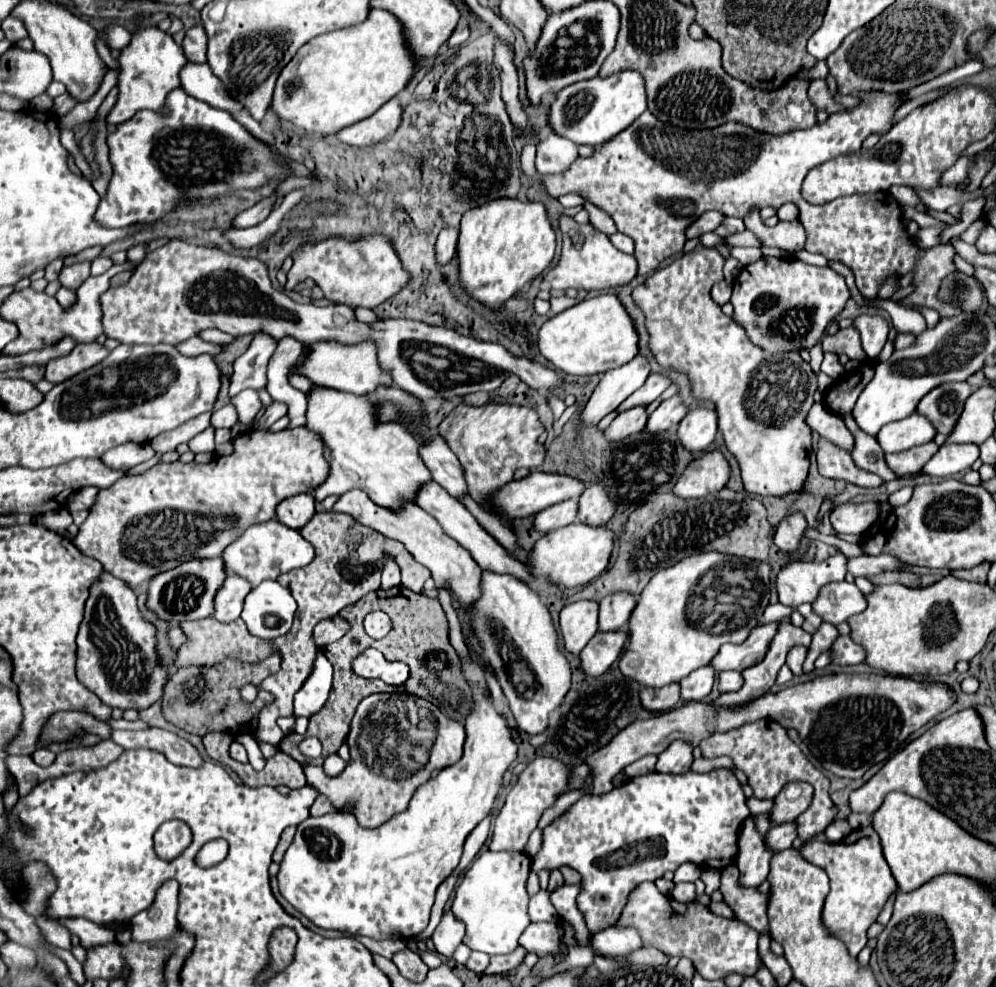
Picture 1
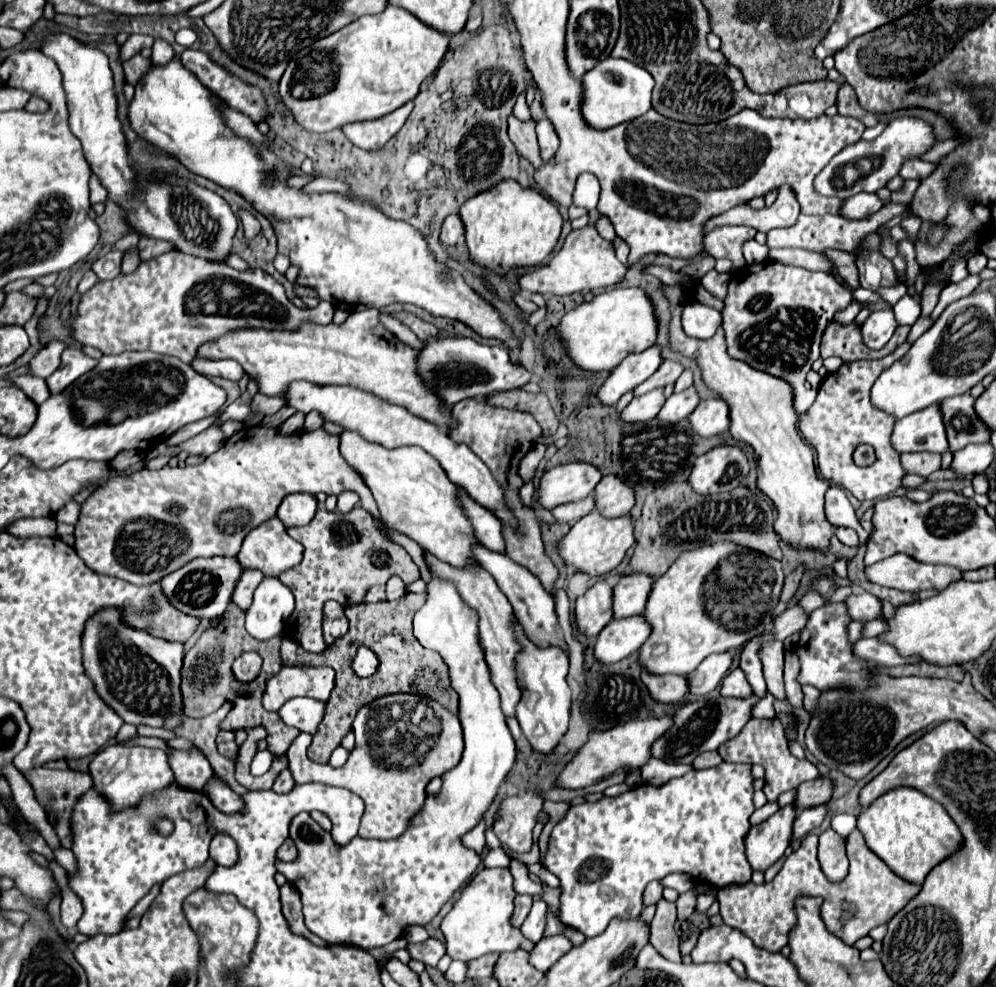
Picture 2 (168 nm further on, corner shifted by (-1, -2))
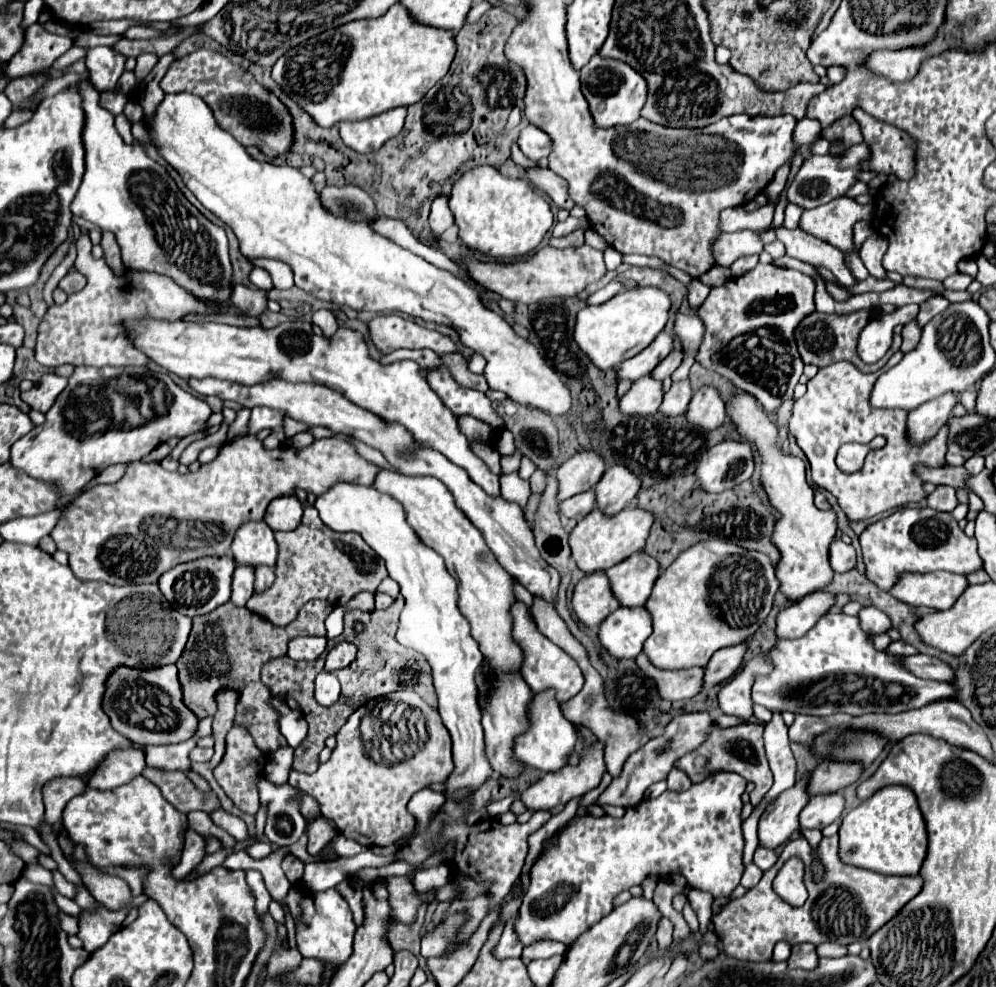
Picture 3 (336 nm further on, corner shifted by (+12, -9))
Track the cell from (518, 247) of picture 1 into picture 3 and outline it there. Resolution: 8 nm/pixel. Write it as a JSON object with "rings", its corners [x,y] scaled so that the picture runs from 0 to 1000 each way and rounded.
{"rings":[[[476,169],[468,177],[464,177],[464,181],[460,181],[460,185],[454,191],[450,208],[456,216],[458,228],[462,232],[462,236],[460,236],[462,244],[472,254],[480,254],[480,256],[490,258],[492,262],[500,262],[500,264],[528,260],[532,254],[536,254],[544,246],[548,234],[554,230],[554,214],[552,214],[550,204],[544,198],[540,198],[540,194],[534,191],[530,183],[508,181],[496,169]]]}

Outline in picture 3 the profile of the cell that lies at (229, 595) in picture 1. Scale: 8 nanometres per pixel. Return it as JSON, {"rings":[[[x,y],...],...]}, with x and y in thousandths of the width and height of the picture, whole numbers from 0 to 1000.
{"rings":[[[237,574],[231,611],[235,611],[237,615],[247,615],[249,607],[255,601],[253,593],[255,593],[255,576],[253,574]]]}

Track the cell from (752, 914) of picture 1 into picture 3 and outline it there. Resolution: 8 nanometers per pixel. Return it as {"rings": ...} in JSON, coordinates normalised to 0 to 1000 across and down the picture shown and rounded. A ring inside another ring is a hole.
{"rings":[[[841,846],[827,848],[823,852],[823,870],[831,880],[831,889],[825,895],[815,893],[813,884],[813,856],[807,848],[793,850],[779,876],[771,882],[767,882],[763,895],[743,911],[733,911],[721,925],[715,927],[717,943],[725,953],[725,964],[731,966],[737,972],[745,974],[773,974],[775,961],[781,953],[789,953],[793,957],[813,953],[817,957],[837,953],[843,957],[853,957],[857,953],[869,953],[878,943],[882,943],[890,933],[894,933],[916,909],[920,909],[926,901],[924,887],[918,889],[892,889],[884,887],[871,880],[855,878],[851,874],[845,874],[841,864]],[[801,868],[805,870],[809,878],[809,901],[811,911],[805,919],[795,919],[785,909],[781,909],[775,901],[775,893],[781,884],[781,880],[793,870]]]}

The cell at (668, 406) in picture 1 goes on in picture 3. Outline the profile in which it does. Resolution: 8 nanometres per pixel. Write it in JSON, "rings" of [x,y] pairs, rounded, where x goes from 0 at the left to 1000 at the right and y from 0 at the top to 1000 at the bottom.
{"rings":[[[691,384],[675,388],[673,396],[667,400],[667,406],[663,410],[663,418],[669,422],[681,422],[691,414],[691,408],[695,404],[695,394]]]}

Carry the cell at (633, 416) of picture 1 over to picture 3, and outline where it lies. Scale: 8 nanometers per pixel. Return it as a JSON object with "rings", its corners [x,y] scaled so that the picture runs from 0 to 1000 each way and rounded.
{"rings":[[[649,380],[643,386],[637,386],[633,396],[622,404],[622,416],[627,420],[655,420],[665,408],[665,388],[655,386]]]}

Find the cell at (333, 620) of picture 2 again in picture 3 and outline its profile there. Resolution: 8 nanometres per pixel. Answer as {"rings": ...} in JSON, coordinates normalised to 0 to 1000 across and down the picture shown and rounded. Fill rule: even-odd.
{"rings":[[[309,609],[301,617],[299,627],[289,635],[277,635],[271,629],[263,627],[261,623],[255,623],[247,615],[235,615],[233,611],[225,611],[223,615],[219,615],[219,619],[213,619],[211,623],[197,625],[189,651],[185,656],[185,662],[177,670],[185,714],[199,728],[205,728],[217,722],[215,706],[221,698],[239,700],[241,708],[237,714],[235,735],[245,737],[255,747],[263,763],[273,763],[283,755],[287,757],[289,753],[287,749],[283,749],[279,739],[279,724],[269,714],[273,704],[271,704],[271,698],[261,690],[261,678],[267,670],[287,664],[287,656],[293,645],[299,645],[299,643],[327,645],[325,629],[331,619],[333,619],[333,613],[327,609]],[[229,674],[231,674],[231,682],[225,680]]]}

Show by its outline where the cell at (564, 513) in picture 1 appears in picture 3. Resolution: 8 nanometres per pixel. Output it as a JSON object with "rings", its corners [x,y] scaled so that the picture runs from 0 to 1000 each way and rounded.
{"rings":[[[594,495],[588,499],[580,499],[560,512],[562,522],[566,522],[570,526],[578,526],[578,528],[588,524],[594,516],[596,516],[596,497]]]}

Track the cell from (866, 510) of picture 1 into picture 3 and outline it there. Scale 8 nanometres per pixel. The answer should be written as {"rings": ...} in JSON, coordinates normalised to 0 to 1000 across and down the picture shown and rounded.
{"rings":[[[845,546],[835,548],[833,552],[833,572],[837,579],[847,581],[859,572],[859,558],[855,552],[849,552]]]}

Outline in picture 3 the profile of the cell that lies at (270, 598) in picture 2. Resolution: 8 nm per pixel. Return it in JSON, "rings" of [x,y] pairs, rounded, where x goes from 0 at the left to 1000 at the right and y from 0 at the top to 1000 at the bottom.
{"rings":[[[259,574],[257,576],[257,589],[255,589],[255,601],[267,599],[275,589],[275,574]]]}

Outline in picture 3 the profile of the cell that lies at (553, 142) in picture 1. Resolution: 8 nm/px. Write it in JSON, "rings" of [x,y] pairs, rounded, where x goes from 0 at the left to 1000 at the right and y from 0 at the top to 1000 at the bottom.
{"rings":[[[530,127],[530,129],[526,129],[522,133],[520,147],[526,153],[526,157],[530,161],[534,161],[534,163],[540,163],[544,159],[550,159],[550,155],[554,153],[552,139],[546,133],[542,133],[540,129],[536,129],[536,127]]]}

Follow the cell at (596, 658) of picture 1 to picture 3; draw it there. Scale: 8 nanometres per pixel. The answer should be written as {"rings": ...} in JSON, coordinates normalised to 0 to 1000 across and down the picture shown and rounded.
{"rings":[[[620,615],[602,633],[600,649],[618,668],[637,668],[655,641],[653,623],[647,615]]]}

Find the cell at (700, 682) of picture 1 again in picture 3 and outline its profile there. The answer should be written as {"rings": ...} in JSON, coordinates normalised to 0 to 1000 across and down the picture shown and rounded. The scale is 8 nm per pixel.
{"rings":[[[749,651],[719,660],[713,666],[711,674],[707,676],[707,696],[709,694],[723,694],[723,692],[731,690],[739,682],[739,678],[743,676],[747,660],[749,660]]]}

